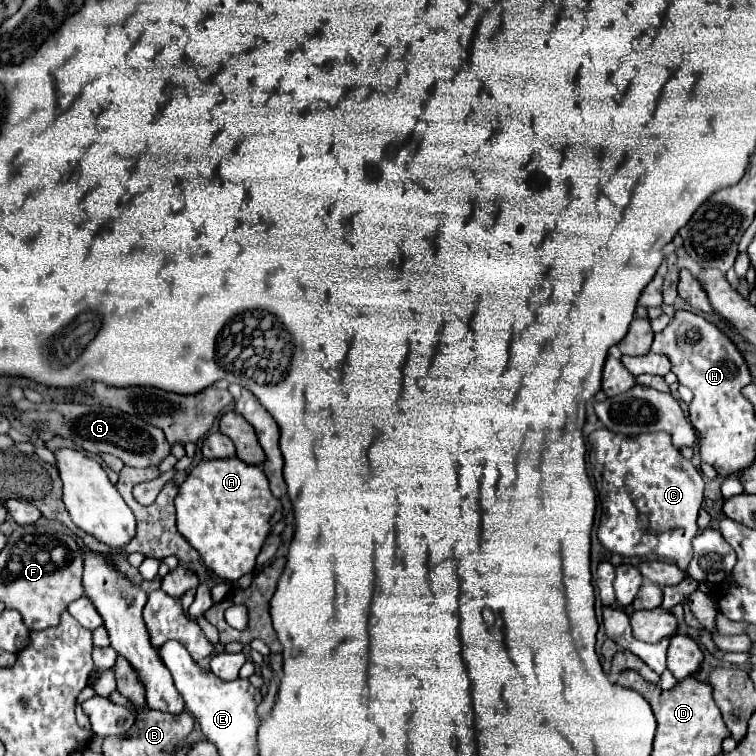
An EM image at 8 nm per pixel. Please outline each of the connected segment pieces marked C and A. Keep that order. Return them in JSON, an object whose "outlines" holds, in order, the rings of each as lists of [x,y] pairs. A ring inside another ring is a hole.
{"outlines":[[[[597,429],[589,435],[589,445],[591,445],[591,451],[589,451],[589,463],[591,463],[591,471],[593,471],[593,477],[595,477],[595,487],[597,487],[597,493],[599,493],[599,501],[601,501],[601,507],[603,507],[603,517],[601,517],[601,525],[597,529],[597,537],[601,541],[601,545],[605,549],[609,549],[611,553],[617,553],[621,557],[643,557],[643,555],[651,555],[655,553],[657,557],[667,557],[667,559],[673,559],[677,563],[677,567],[685,573],[685,579],[689,579],[687,575],[687,565],[693,557],[693,547],[691,547],[691,539],[697,535],[699,527],[697,527],[697,515],[699,515],[699,509],[701,509],[701,503],[704,501],[704,488],[705,482],[703,475],[693,467],[693,463],[687,459],[687,469],[685,469],[685,459],[683,455],[679,453],[677,447],[673,447],[673,443],[669,441],[669,435],[667,433],[643,433],[639,437],[627,437],[627,435],[617,435],[617,433],[611,433],[609,429]]],[[[203,459],[181,483],[175,499],[177,529],[199,551],[205,565],[225,581],[253,573],[257,555],[271,533],[271,519],[281,509],[281,501],[273,497],[269,481],[261,467],[231,459]]]]}

